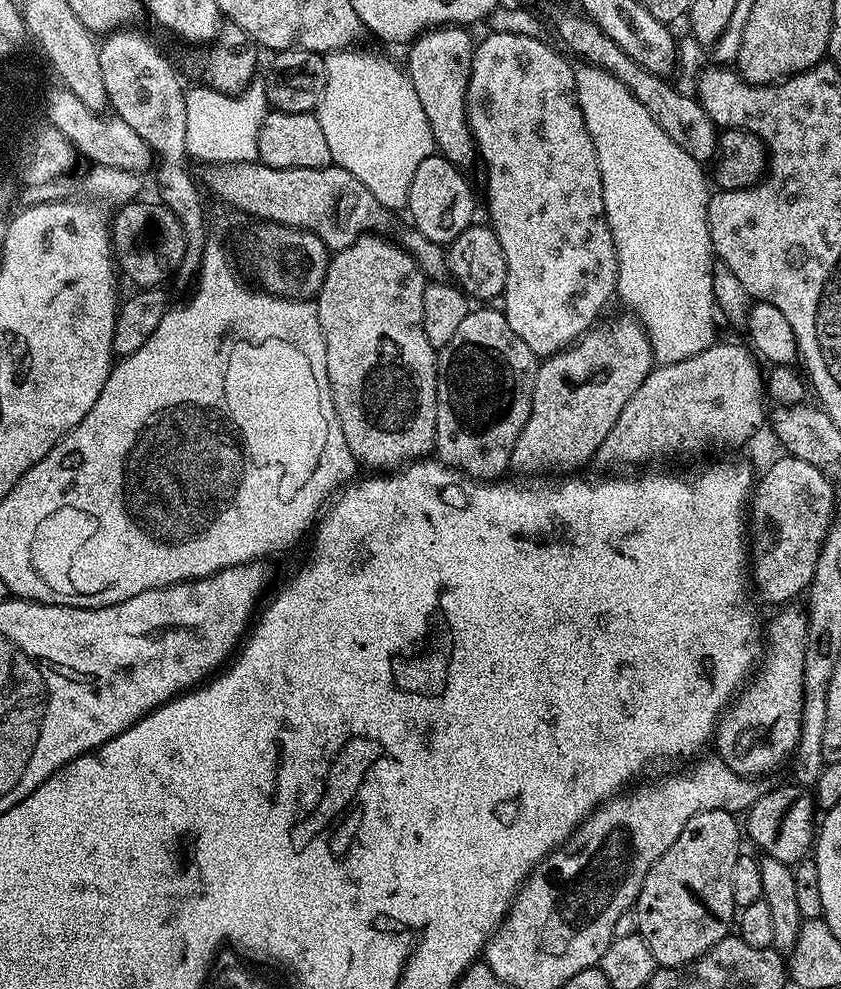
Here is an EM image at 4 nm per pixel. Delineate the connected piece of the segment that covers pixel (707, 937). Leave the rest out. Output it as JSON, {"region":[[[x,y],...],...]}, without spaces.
{"region":[[[715,808],[714,810],[706,810],[694,814],[686,822],[686,826],[678,834],[676,841],[670,846],[670,850],[666,850],[656,861],[653,862],[652,868],[646,874],[646,878],[640,887],[640,893],[634,905],[636,914],[636,932],[646,942],[646,946],[650,946],[650,954],[654,954],[657,965],[662,968],[682,968],[685,964],[691,964],[693,960],[704,955],[716,941],[721,940],[724,936],[729,935],[731,926],[734,924],[734,916],[732,920],[732,912],[734,913],[734,905],[732,903],[732,891],[730,890],[730,870],[734,870],[734,862],[736,857],[741,855],[740,836],[742,840],[742,828],[736,825],[737,817],[731,812],[725,812],[723,808]]]}

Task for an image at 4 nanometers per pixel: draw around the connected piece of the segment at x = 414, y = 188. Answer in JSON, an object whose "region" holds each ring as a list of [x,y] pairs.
{"region":[[[439,154],[427,156],[414,170],[414,182],[410,182],[407,211],[412,212],[415,231],[430,238],[434,243],[447,246],[462,234],[462,230],[473,227],[472,215],[476,212],[476,200],[472,188],[464,181],[465,173]]]}

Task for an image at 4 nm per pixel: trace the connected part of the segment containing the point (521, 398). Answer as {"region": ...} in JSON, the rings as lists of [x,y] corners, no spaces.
{"region":[[[476,306],[436,357],[435,455],[476,478],[492,478],[513,459],[512,447],[532,409],[538,357],[510,330],[503,311]]]}

